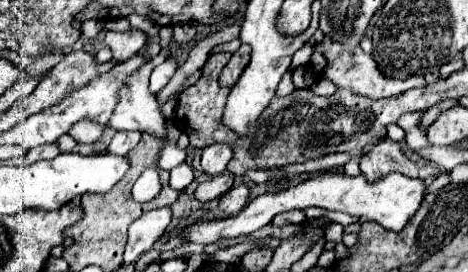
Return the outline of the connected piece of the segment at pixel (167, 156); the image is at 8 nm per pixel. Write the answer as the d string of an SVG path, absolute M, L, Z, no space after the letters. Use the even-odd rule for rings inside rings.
M166 145L166 147L160 151L160 157L158 157L158 167L160 167L160 169L170 171L172 167L180 165L184 159L186 159L186 151L178 149L176 145Z

